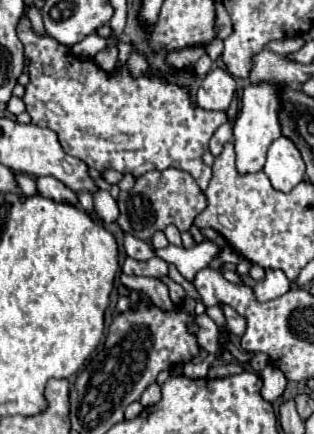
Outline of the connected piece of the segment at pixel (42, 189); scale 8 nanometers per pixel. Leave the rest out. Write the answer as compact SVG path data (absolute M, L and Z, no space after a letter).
M52 176L36 178L36 186L38 186L38 192L46 198L52 198L52 200L58 200L58 202L68 202L68 204L78 204L76 194L70 188L62 186L62 182L58 182Z

